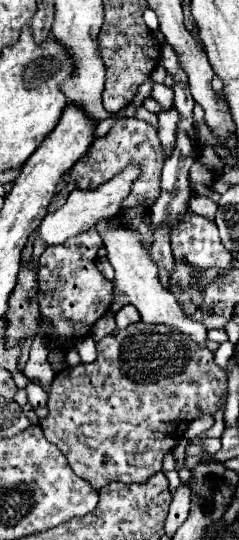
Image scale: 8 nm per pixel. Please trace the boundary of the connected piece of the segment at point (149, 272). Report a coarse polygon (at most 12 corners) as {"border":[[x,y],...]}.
{"border":[[96,228],[116,270],[112,310],[206,346],[204,324],[162,288],[138,232]]}

